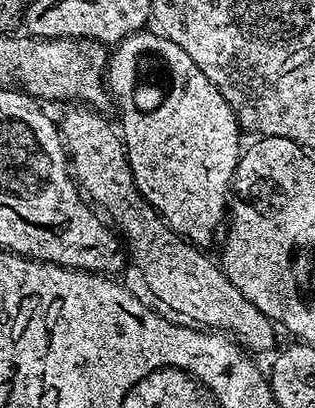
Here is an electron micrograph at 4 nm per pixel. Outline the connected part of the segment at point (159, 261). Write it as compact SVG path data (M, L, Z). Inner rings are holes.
M96 108L66 109L69 110L62 115L61 121L59 117L59 132L67 154L68 168L80 192L119 230L127 246L128 260L137 268L142 283L153 292L154 299L162 301L171 312L186 317L181 319L194 326L228 335L250 354L267 352L273 345L274 322L227 279L214 258L212 261L205 251L178 235L145 202L133 182L118 130L114 126L112 129L93 110Z

